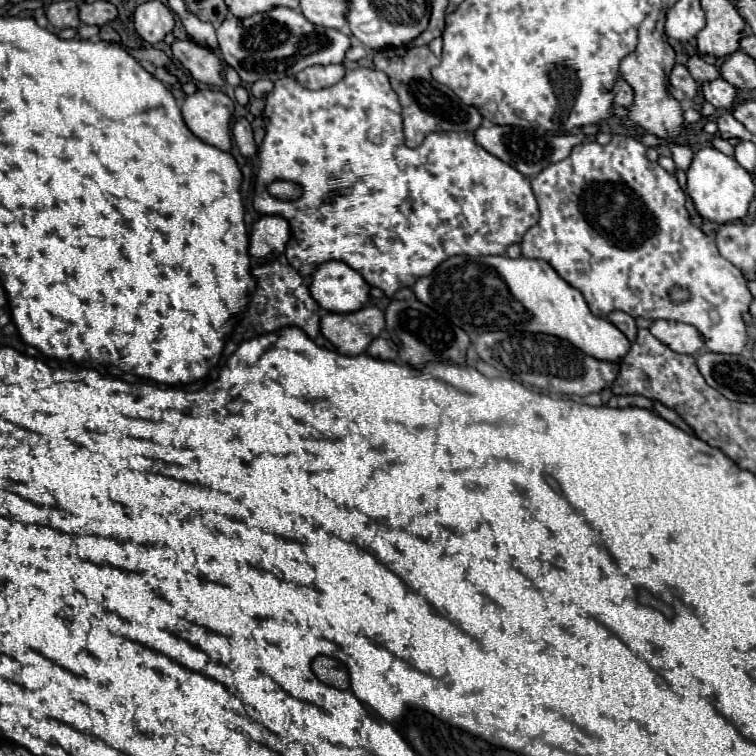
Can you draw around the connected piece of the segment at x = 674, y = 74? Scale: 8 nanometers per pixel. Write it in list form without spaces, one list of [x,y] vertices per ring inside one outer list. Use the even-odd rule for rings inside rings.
[[[676,64],[670,72],[670,94],[682,102],[682,100],[692,100],[696,92],[698,92],[698,86],[690,76],[688,68]]]

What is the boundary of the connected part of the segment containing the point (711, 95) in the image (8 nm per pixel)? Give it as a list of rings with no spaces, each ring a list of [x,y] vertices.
[[[718,78],[714,82],[704,84],[702,94],[712,106],[726,108],[726,110],[730,110],[734,106],[734,100],[736,100],[736,88],[732,84],[728,84],[724,78]]]

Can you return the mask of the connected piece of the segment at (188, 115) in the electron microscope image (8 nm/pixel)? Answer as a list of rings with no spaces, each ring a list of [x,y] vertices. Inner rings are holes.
[[[198,90],[186,96],[182,104],[182,116],[186,126],[206,144],[212,144],[224,152],[232,148],[230,122],[234,114],[234,100],[224,92]]]

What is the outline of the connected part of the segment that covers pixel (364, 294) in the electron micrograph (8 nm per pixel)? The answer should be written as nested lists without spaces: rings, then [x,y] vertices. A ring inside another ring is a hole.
[[[344,262],[322,264],[312,276],[310,292],[320,308],[336,314],[350,314],[370,302],[370,286]]]

